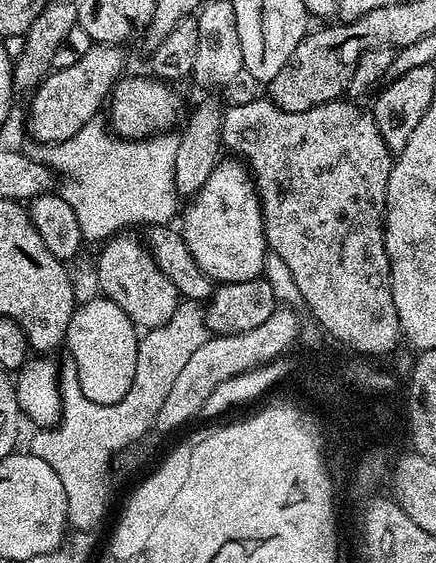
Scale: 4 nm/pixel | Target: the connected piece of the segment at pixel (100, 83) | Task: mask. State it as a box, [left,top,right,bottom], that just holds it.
[27,44,124,144]

